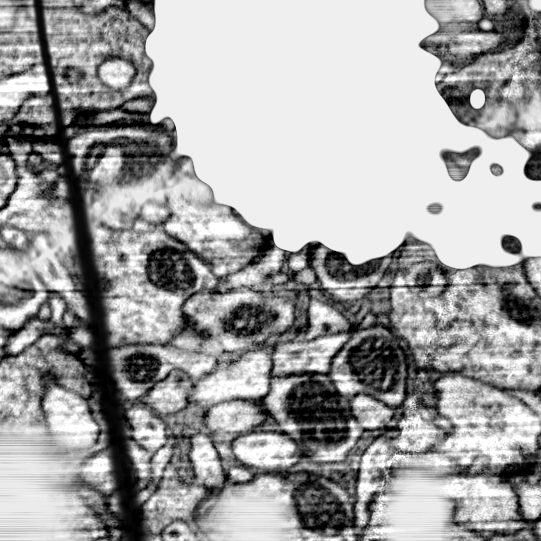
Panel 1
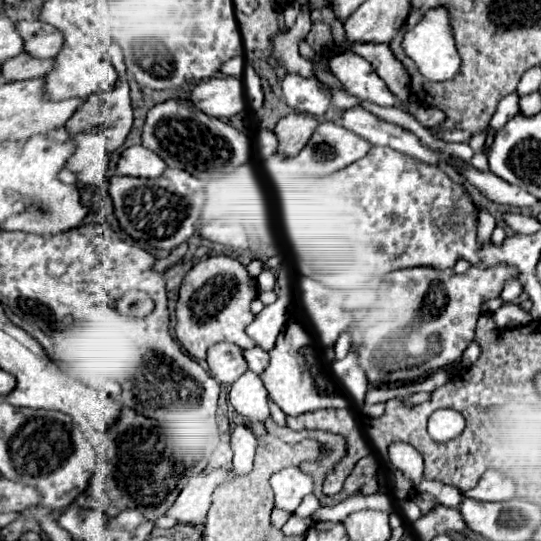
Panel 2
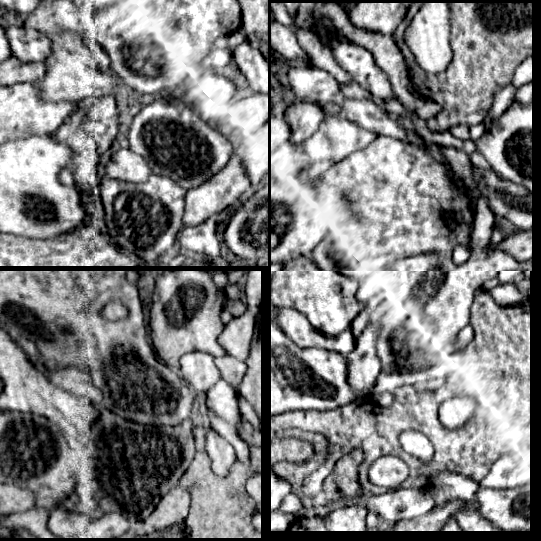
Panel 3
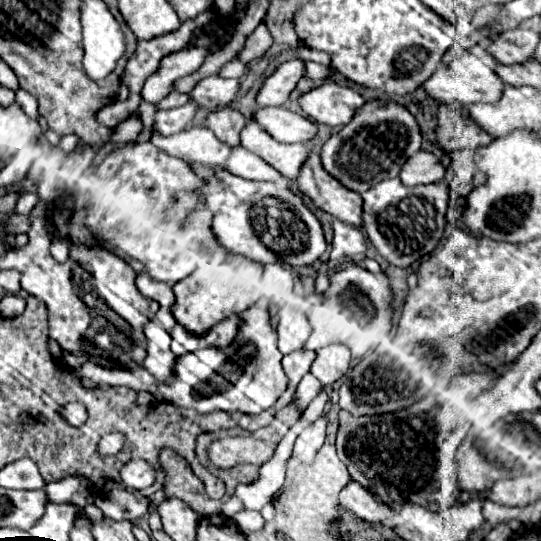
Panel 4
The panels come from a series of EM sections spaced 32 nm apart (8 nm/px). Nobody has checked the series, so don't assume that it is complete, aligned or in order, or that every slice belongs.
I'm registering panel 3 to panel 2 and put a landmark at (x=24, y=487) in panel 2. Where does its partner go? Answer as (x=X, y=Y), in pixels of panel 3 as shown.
(x=14, y=491)

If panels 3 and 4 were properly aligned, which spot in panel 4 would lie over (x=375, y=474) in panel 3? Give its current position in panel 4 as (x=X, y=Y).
(x=152, y=475)

